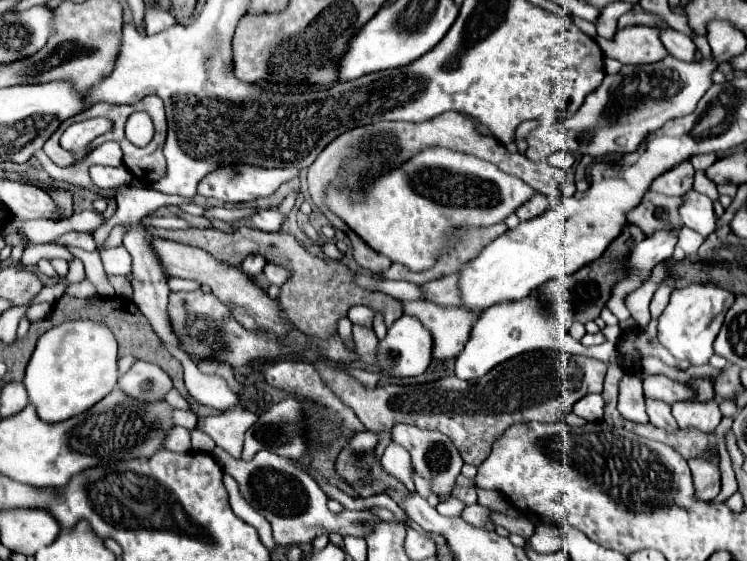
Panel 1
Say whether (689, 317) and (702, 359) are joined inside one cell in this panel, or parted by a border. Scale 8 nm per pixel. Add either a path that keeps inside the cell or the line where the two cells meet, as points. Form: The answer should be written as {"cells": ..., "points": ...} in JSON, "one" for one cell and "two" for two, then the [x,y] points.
{"cells":"one","points":[[675,337]]}

